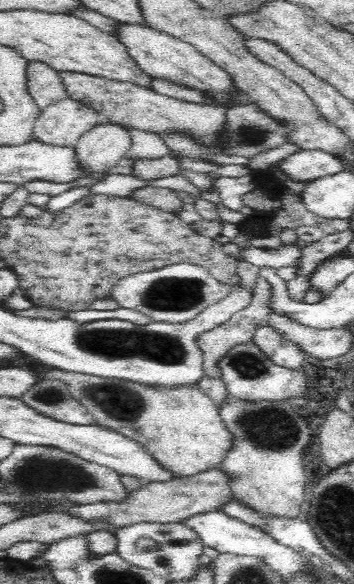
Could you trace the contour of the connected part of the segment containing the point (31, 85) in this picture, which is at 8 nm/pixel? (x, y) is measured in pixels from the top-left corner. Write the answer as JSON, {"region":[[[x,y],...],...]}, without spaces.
{"region":[[[30,61],[27,65],[27,86],[32,99],[41,110],[57,100],[68,97],[58,70],[42,62]]]}

